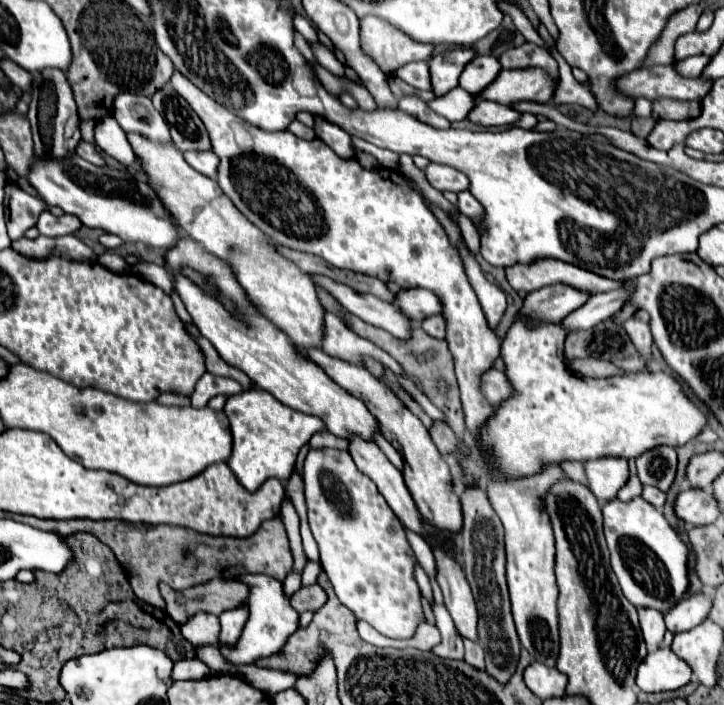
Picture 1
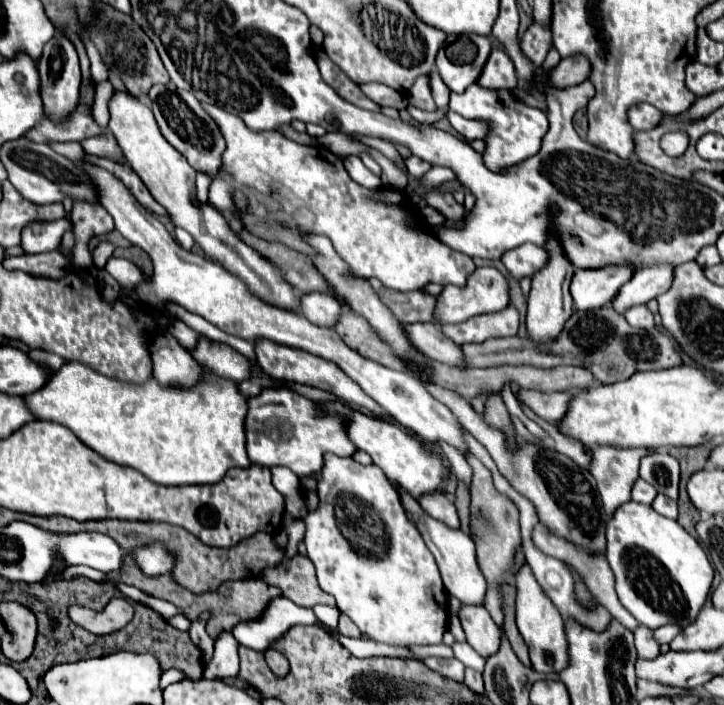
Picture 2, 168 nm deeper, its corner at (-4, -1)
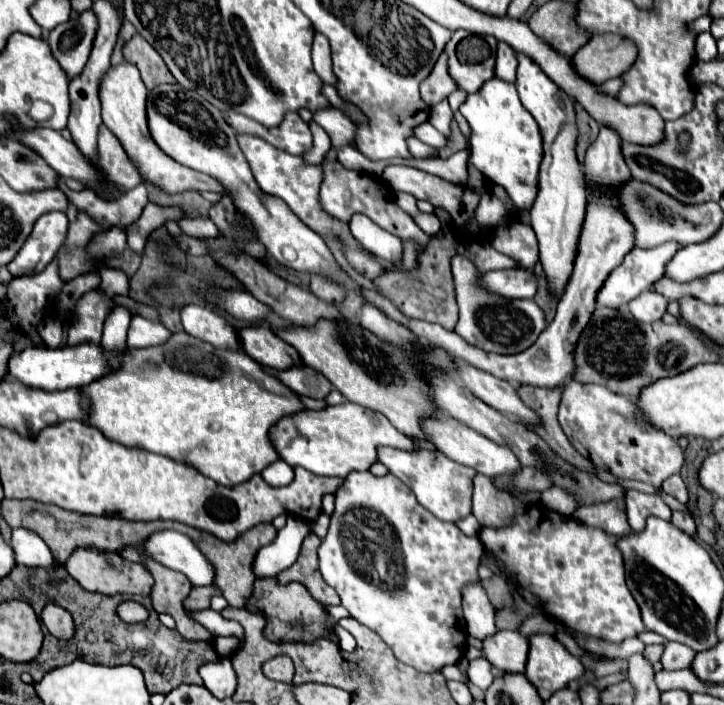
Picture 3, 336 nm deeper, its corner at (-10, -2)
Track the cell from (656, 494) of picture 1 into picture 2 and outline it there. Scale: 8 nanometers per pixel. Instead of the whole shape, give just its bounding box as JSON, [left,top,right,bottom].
[652,495,678,519]

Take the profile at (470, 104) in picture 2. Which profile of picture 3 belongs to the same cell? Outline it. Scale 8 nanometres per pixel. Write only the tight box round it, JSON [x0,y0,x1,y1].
[460,78,542,212]

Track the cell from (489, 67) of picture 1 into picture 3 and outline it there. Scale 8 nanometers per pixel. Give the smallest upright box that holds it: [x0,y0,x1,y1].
[496,42,518,84]

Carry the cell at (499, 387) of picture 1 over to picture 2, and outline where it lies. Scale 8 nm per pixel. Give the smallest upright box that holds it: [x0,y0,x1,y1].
[518,391,570,423]

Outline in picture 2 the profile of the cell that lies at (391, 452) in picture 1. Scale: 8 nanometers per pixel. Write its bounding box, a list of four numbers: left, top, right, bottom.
[420,495,458,527]

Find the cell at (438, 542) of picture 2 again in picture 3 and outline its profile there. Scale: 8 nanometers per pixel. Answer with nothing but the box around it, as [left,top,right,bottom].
[462,584,498,642]

